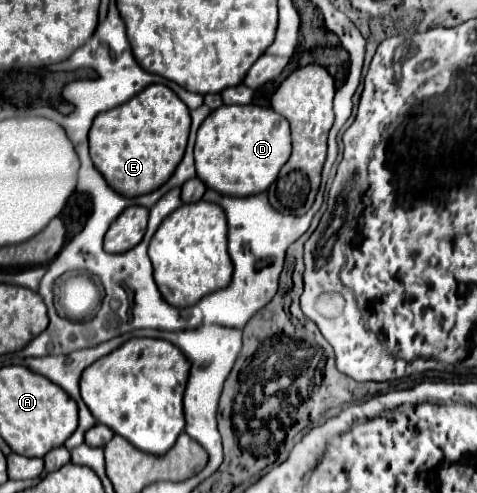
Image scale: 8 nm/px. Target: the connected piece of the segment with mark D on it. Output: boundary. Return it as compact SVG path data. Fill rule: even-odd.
M222 105L214 109L198 129L194 159L196 173L206 187L234 197L266 191L278 177L292 151L290 125L272 107Z

